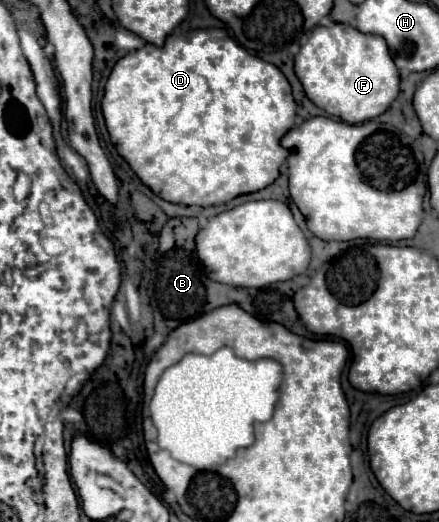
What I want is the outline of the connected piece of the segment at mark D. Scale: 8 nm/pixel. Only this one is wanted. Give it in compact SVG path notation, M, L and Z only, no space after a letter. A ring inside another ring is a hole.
M198 29L198 31L192 31L190 35L184 35L184 37L170 35L162 47L154 47L154 45L146 43L142 49L136 49L134 53L128 53L122 59L118 59L108 81L106 81L106 87L104 87L102 115L104 115L112 145L128 161L128 165L134 169L134 173L142 179L144 185L148 185L164 201L206 207L206 205L226 203L226 201L230 201L238 195L244 195L244 193L260 191L278 179L280 165L288 157L286 149L282 149L282 145L280 145L280 139L294 125L296 101L292 97L292 89L290 89L288 79L282 75L282 71L276 65L250 55L244 47L240 47L234 39L230 39L230 35L224 29Z

